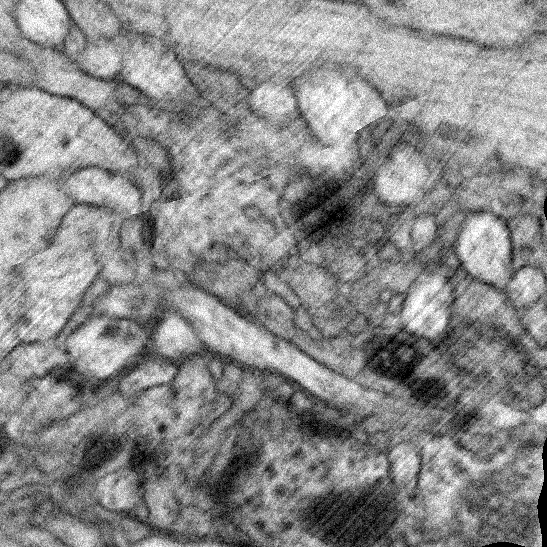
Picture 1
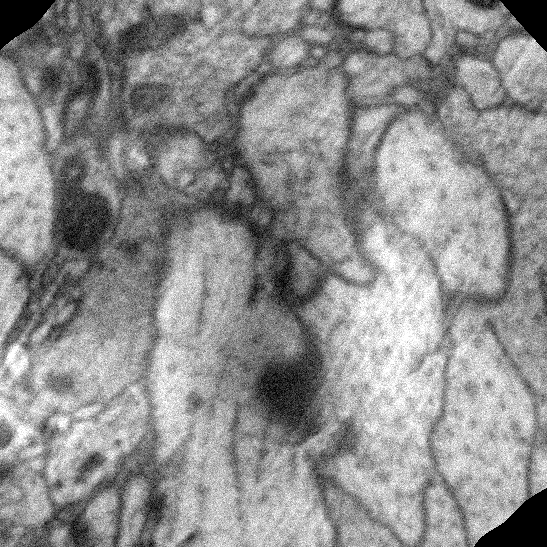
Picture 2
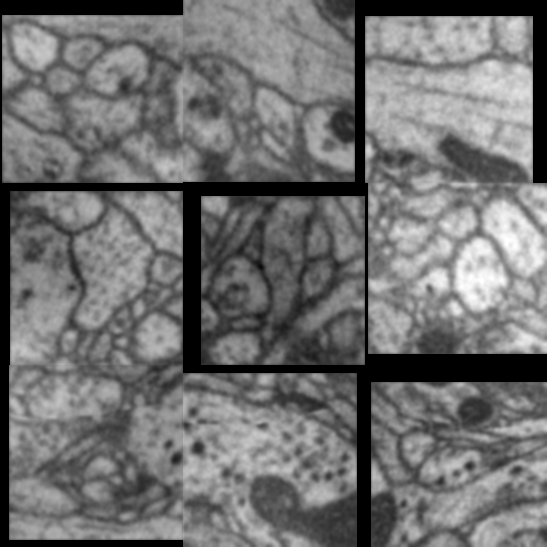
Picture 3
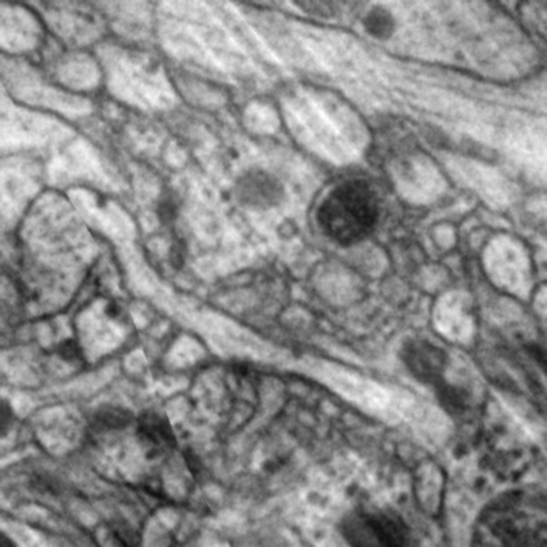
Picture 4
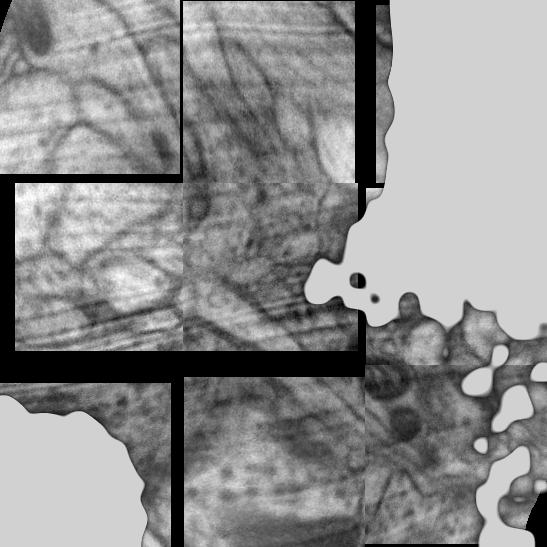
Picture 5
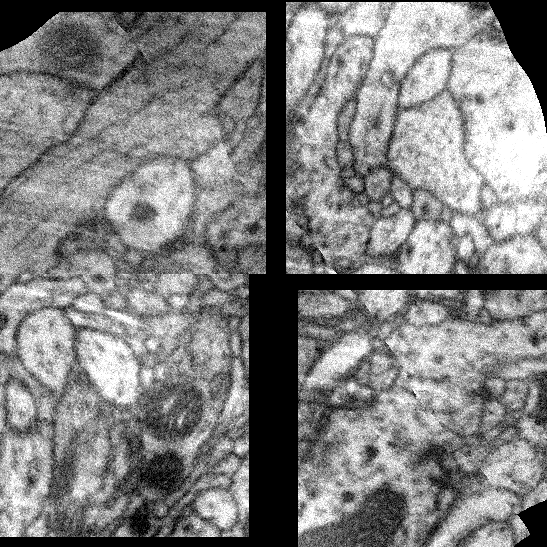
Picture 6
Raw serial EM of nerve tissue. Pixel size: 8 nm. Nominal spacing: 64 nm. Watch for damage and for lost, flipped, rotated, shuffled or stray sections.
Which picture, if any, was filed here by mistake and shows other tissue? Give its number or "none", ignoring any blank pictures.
2

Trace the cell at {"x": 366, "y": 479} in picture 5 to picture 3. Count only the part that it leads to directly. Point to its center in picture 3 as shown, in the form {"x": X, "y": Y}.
{"x": 416, "y": 447}

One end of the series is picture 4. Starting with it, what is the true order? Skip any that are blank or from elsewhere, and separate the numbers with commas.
4, 1, 5, 6, 3

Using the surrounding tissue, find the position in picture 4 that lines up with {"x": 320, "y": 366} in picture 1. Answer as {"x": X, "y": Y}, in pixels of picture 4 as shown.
{"x": 350, "y": 370}

